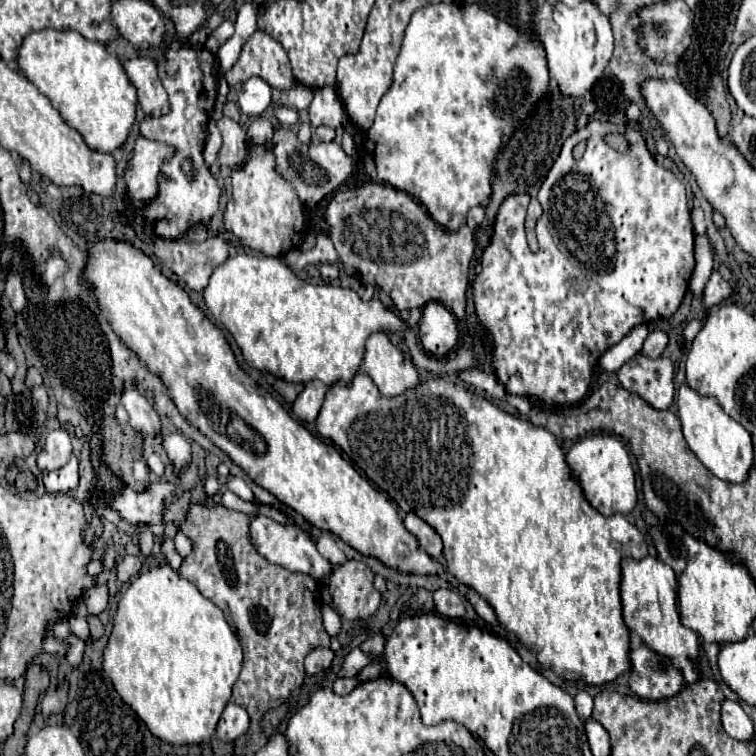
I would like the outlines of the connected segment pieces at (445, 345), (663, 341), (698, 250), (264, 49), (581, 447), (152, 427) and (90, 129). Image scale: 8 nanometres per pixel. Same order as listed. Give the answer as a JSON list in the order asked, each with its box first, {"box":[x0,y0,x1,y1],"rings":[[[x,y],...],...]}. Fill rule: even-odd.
[{"box":[419,303,459,357],"rings":[[[429,303],[423,309],[419,323],[419,339],[425,351],[437,357],[447,355],[459,341],[459,329],[453,315],[447,309],[439,307],[439,303]]]},{"box":[643,331,669,357],"rings":[[[657,331],[657,333],[651,333],[645,343],[643,343],[643,353],[649,355],[649,357],[657,357],[669,343],[669,337],[665,331]]]},{"box":[689,235,713,295],"rings":[[[695,235],[695,269],[689,281],[689,287],[695,295],[703,293],[707,279],[713,271],[713,251],[707,235]]]},{"box":[223,31,297,91],"rings":[[[263,31],[251,35],[243,45],[239,61],[223,77],[227,83],[243,83],[255,75],[281,91],[289,91],[297,85],[285,49]]]},{"box":[567,435,637,517],"rings":[[[593,435],[585,437],[575,443],[569,453],[567,461],[571,469],[577,473],[579,483],[583,487],[585,499],[605,517],[615,513],[631,513],[637,503],[637,487],[635,487],[635,471],[629,459],[625,445],[613,435]]]},{"box":[121,385,161,437],"rings":[[[129,385],[123,389],[121,393],[121,405],[127,409],[129,413],[129,425],[137,431],[141,431],[143,435],[151,435],[155,437],[161,429],[161,421],[157,411],[149,405],[149,401],[137,391],[135,385]]]},{"box":[17,29,137,153],"rings":[[[43,29],[37,33],[29,33],[21,45],[17,47],[17,67],[23,71],[23,75],[51,101],[51,105],[61,113],[63,121],[73,127],[87,147],[91,151],[99,153],[113,153],[119,149],[127,135],[129,129],[135,121],[135,107],[137,107],[137,91],[127,79],[119,59],[111,53],[107,53],[105,45],[97,41],[89,41],[77,31],[55,31],[55,29]]]}]

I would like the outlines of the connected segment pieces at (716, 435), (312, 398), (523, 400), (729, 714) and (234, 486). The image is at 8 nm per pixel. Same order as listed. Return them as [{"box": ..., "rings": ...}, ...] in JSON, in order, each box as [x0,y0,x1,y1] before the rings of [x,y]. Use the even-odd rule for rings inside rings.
[{"box":[677,385,753,483],"rings":[[[681,385],[677,389],[677,417],[681,421],[681,431],[687,445],[713,475],[731,483],[741,483],[743,479],[747,479],[747,471],[753,465],[751,435],[741,423],[731,419],[719,407],[715,397],[705,397],[689,385]]]},{"box":[293,381,327,423],"rings":[[[319,381],[307,383],[305,389],[299,393],[299,397],[293,403],[293,413],[303,421],[313,423],[321,411],[321,405],[325,401],[325,393],[327,393],[325,383],[319,383]]]},{"box":[506,394,531,417],"rings":[[[507,394],[506,401],[515,408],[523,417],[527,417],[531,410],[529,397]]]},{"box":[721,701,753,741],"rings":[[[723,701],[721,709],[721,723],[727,731],[737,741],[751,741],[753,739],[753,721],[745,715],[741,705],[737,701]]]},{"box":[227,477,253,501],"rings":[[[231,477],[227,481],[227,489],[233,491],[235,495],[239,495],[243,501],[253,501],[253,491],[249,489],[249,485],[241,477]]]}]

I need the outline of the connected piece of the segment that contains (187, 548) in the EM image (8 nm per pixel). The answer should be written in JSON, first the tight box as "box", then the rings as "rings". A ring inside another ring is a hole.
{"box":[173,533,191,557],"rings":[[[177,533],[175,539],[173,539],[173,543],[175,543],[175,551],[177,551],[181,557],[187,557],[187,555],[191,553],[191,541],[189,541],[183,533]]]}

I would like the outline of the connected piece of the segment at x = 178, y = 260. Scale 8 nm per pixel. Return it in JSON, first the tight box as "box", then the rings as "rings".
{"box":[153,237,227,293],"rings":[[[209,237],[199,243],[167,243],[165,239],[155,239],[153,257],[161,259],[161,263],[177,275],[177,279],[189,289],[203,293],[211,271],[227,259],[227,243],[219,237]]]}

